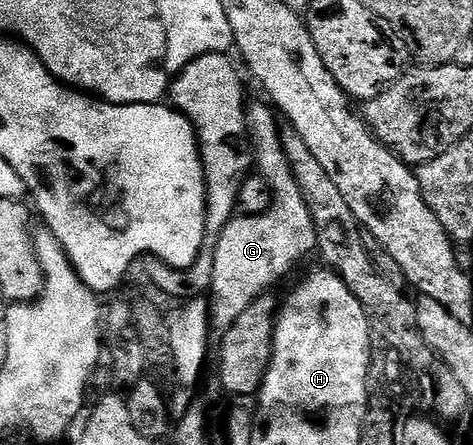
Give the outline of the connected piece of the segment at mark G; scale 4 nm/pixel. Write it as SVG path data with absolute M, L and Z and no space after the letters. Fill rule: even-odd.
M268 102L248 104L245 130L251 148L255 171L273 194L269 208L262 215L238 214L223 229L213 254L213 272L207 292L209 325L214 332L224 333L235 325L247 305L266 294L296 263L317 251L317 230L311 221L311 209L303 201L303 193L293 177L287 153L281 144L282 128L277 128L278 116Z

